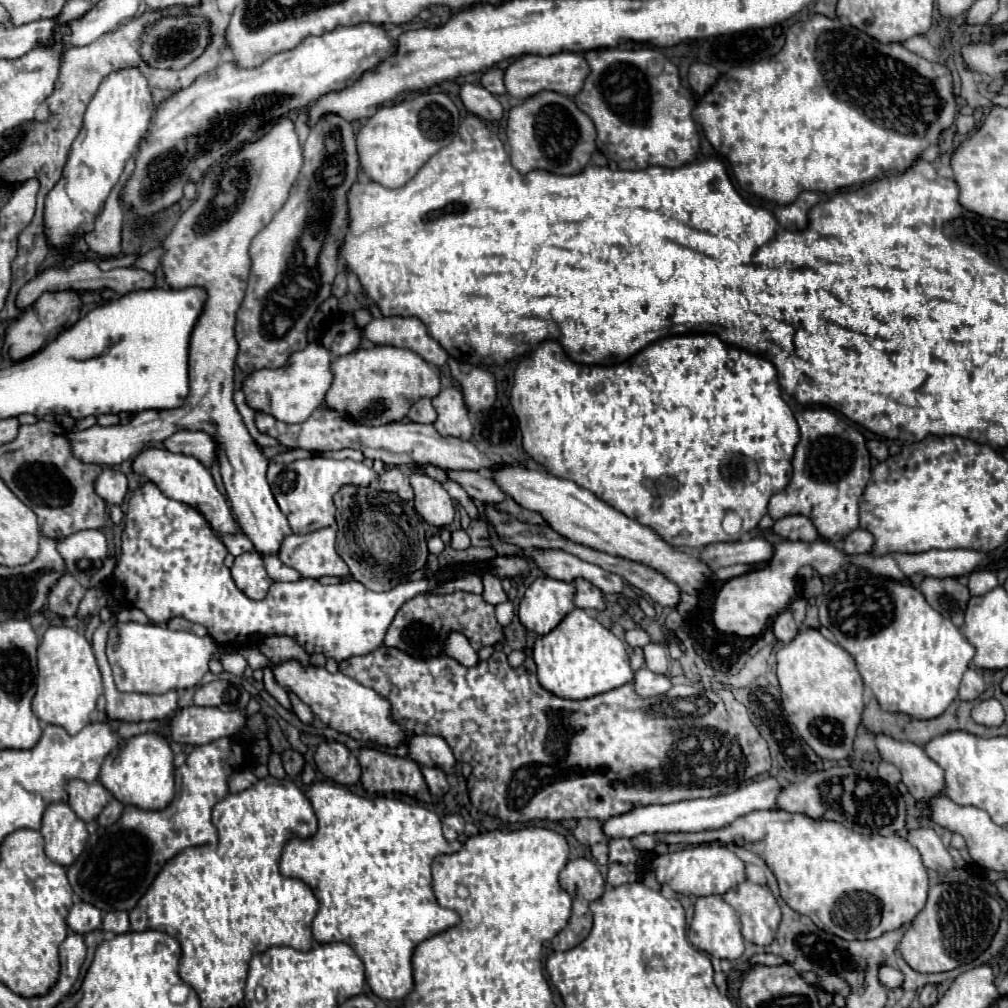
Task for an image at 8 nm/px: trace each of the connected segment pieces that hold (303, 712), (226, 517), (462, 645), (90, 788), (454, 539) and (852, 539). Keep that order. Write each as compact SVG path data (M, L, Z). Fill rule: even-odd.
M289 693L289 697L291 697L291 703L293 703L295 715L297 715L305 725L311 725L311 723L313 723L313 713L311 713L311 709L309 709L305 703L301 703L293 693Z
M149 447L145 451L141 451L133 463L131 463L131 469L137 473L137 475L145 475L151 483L155 483L161 493L165 497L171 497L175 501L181 501L181 503L187 503L191 505L195 511L199 511L209 527L215 531L215 533L235 533L237 531L237 523L235 523L235 517L225 501L225 497L217 491L215 487L215 481L209 473L207 467L203 467L201 461L197 461L195 457L189 457L189 455L179 455L179 453L171 453L167 449L155 449L155 447Z
M451 633L451 637L447 637L447 641L443 641L443 651L465 667L473 667L479 663L477 651L469 645L469 641L467 641L467 637L463 637L463 633Z
M73 779L67 783L65 791L69 795L67 803L77 813L77 817L83 819L85 823L97 819L97 815L103 811L103 807L111 799L111 793L99 781L85 783L85 781Z
M457 529L451 533L451 547L453 549L467 549L469 545L471 545L471 541L463 529Z
M855 529L853 533L849 533L845 537L845 547L843 551L849 555L857 555L857 553L869 553L873 549L873 535L865 529Z

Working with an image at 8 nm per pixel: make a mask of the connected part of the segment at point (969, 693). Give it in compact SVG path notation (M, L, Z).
M967 669L963 679L961 679L961 685L959 685L959 699L963 701L973 701L977 699L981 693L985 691L985 681L983 677L975 671L975 669Z

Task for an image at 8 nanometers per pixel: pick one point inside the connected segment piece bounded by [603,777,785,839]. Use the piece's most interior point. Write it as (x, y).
(716, 812)

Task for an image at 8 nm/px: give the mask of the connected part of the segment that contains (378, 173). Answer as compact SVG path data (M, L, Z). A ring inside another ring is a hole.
M423 93L415 99L381 107L357 133L361 169L383 187L403 187L427 163L427 157L453 141L457 127L459 109L445 93Z

